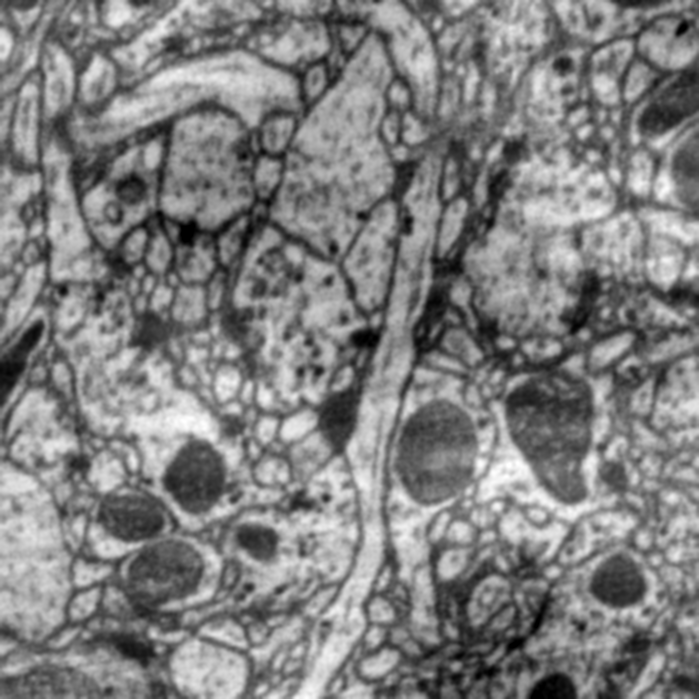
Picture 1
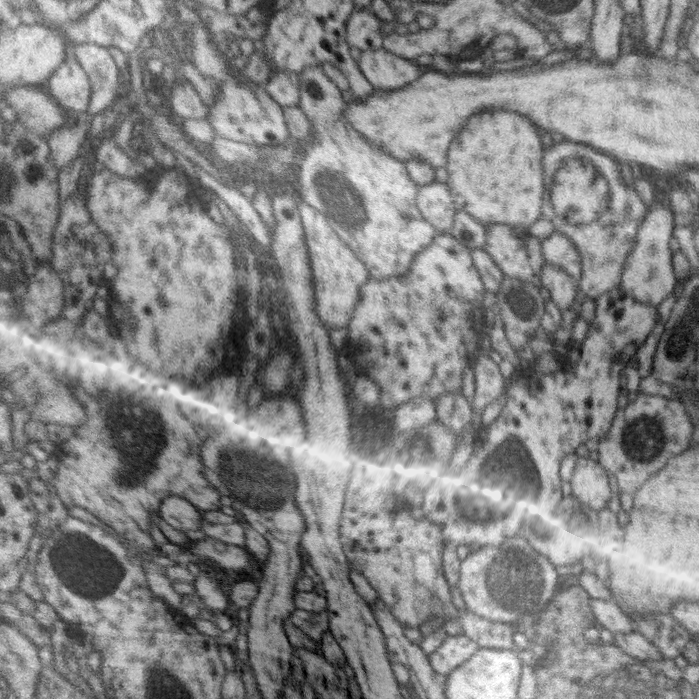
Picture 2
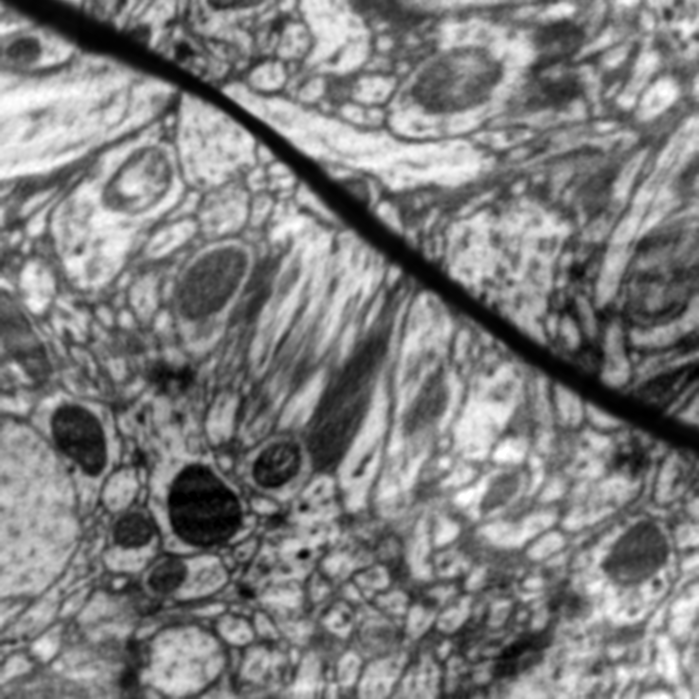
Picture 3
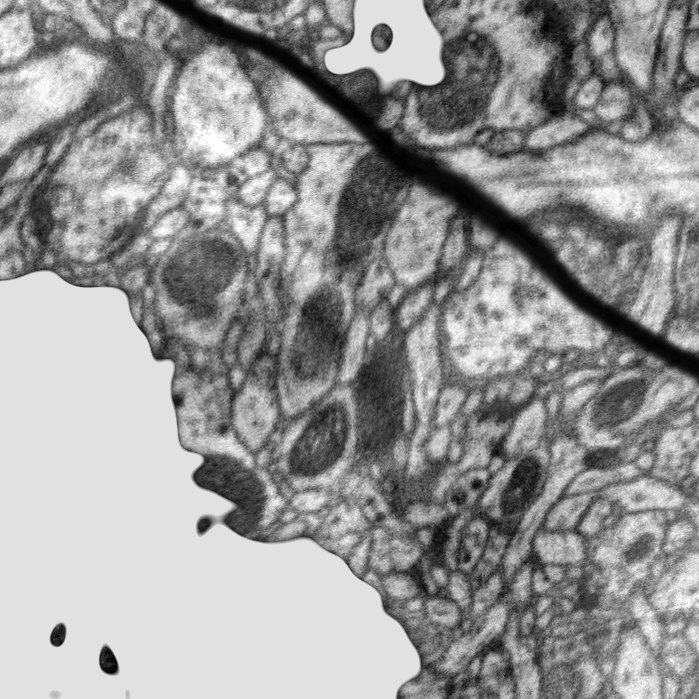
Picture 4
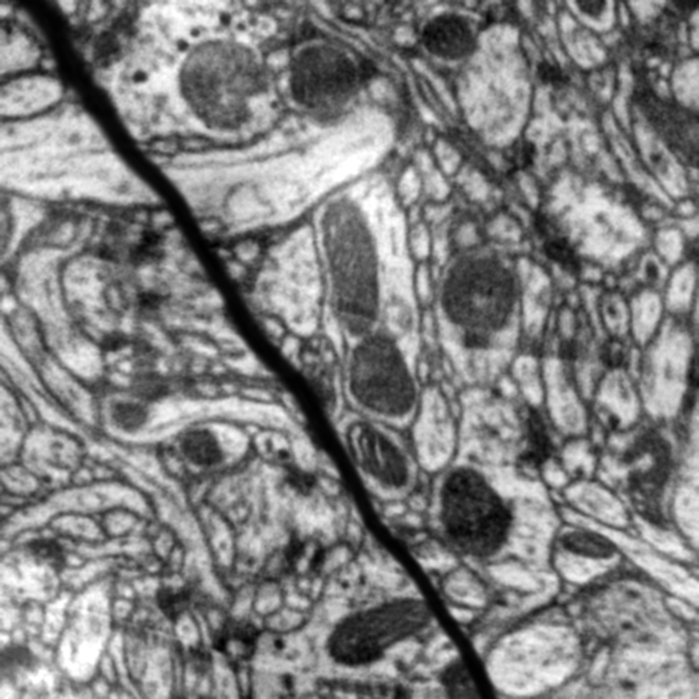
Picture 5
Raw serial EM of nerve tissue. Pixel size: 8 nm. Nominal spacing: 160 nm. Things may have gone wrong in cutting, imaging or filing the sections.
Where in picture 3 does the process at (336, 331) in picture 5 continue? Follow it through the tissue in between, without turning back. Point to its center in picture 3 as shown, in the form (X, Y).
(301, 407)

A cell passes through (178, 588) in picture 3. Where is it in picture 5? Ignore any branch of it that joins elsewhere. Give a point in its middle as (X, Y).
(463, 588)

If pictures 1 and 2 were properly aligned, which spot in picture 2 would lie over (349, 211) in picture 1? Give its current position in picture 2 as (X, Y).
(356, 216)

